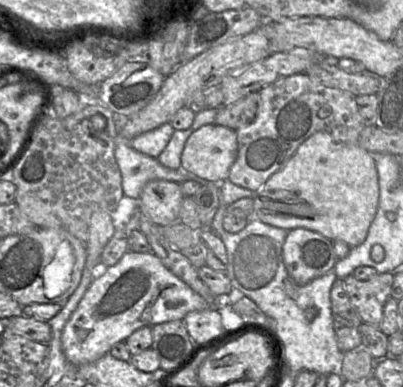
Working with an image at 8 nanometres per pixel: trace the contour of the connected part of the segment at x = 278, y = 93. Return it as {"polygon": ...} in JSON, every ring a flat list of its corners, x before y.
{"polygon":[[306,73,286,76,263,87,254,121,236,130,238,155,230,168,228,179,235,185,257,192,268,178,284,168,298,147,317,131,328,132,336,141,358,143,359,136,368,124,359,113,355,96,347,91,329,88]]}

